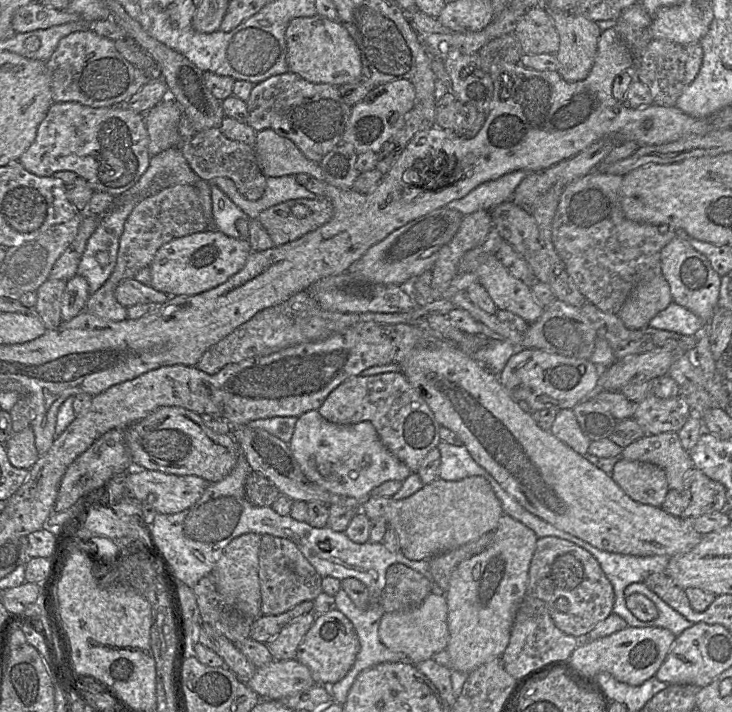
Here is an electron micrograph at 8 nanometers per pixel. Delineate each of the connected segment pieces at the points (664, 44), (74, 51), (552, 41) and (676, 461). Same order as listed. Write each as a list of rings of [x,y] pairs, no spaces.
[[[652,40],[643,54],[634,59],[634,78],[644,83],[650,90],[653,103],[660,106],[675,106],[684,89],[699,73],[703,61],[700,43],[679,44],[666,40]]]
[[[90,30],[76,31],[62,38],[54,53],[45,63],[50,73],[51,94],[54,103],[75,102],[92,108],[119,106],[151,79],[150,75],[128,62],[118,52],[114,41]]]
[[[542,5],[534,6],[519,19],[514,31],[525,55],[556,54],[559,35]]]
[[[677,432],[645,435],[623,448],[621,458],[624,460],[649,462],[663,468],[666,472],[669,489],[679,489],[683,484],[685,473],[693,468],[690,452],[682,447]]]

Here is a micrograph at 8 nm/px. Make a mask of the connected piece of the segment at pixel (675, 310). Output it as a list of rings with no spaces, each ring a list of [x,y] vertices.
[[[672,301],[649,321],[648,326],[682,335],[698,335],[705,323],[693,312]]]

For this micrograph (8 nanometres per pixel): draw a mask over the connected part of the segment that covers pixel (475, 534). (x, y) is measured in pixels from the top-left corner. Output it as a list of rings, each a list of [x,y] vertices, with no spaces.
[[[470,476],[458,481],[436,479],[401,500],[369,496],[360,503],[360,511],[370,519],[384,519],[397,535],[399,551],[409,560],[428,560],[471,542],[487,532],[493,532],[503,515],[501,503],[491,485],[480,476]]]

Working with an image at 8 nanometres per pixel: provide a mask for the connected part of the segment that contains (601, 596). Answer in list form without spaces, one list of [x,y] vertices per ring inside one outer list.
[[[553,536],[538,538],[529,570],[526,595],[542,600],[555,626],[565,634],[579,639],[579,643],[601,621],[613,614],[615,594],[600,564],[587,550]]]

